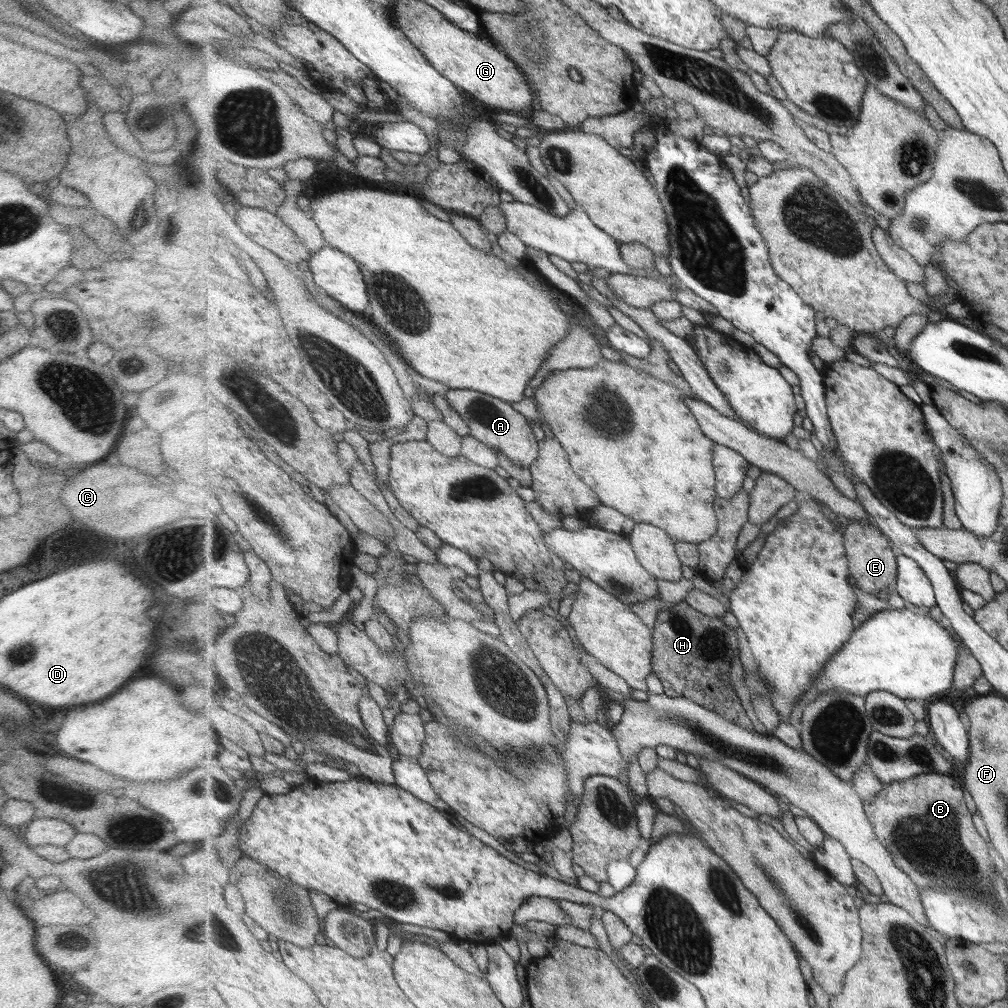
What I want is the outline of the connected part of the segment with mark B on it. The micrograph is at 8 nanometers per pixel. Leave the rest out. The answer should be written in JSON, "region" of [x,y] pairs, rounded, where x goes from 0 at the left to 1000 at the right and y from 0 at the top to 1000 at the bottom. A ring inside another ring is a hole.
{"region":[[[916,768],[900,775],[884,776],[869,790],[866,797],[858,797],[859,808],[867,817],[871,832],[884,844],[888,855],[907,873],[914,885],[928,881],[955,883],[963,889],[975,888],[980,894],[983,889],[983,894],[986,894],[987,879],[983,879],[983,873],[987,877],[989,864],[982,849],[982,838],[969,825],[965,808],[961,806],[959,799],[955,780],[947,772],[936,768]]]}

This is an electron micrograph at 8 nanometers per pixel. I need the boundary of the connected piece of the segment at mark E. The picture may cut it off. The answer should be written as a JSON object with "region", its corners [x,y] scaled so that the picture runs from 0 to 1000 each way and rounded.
{"region":[[[862,514],[839,519],[838,524],[839,546],[847,580],[865,590],[871,589],[873,585],[886,584],[891,572],[892,550],[882,534]]]}

